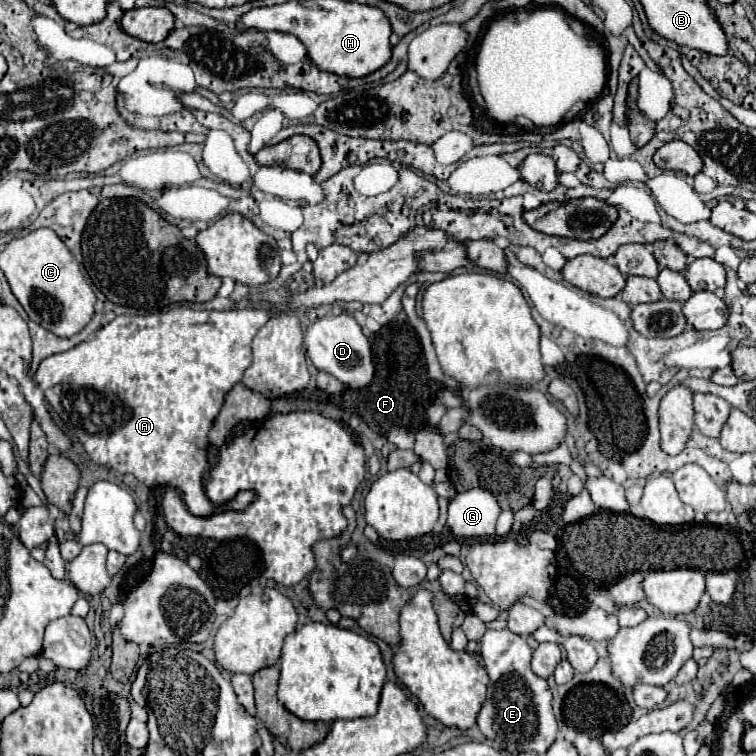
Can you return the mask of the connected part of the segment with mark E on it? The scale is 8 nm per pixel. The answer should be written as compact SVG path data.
M486 629L480 639L480 653L490 675L488 697L478 713L480 731L500 749L524 749L544 755L554 743L558 727L552 713L552 693L546 679L534 675L530 667L532 649L526 639L508 629Z

